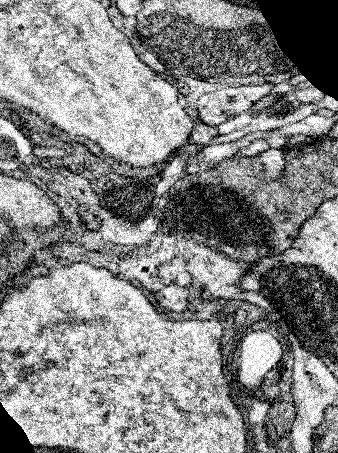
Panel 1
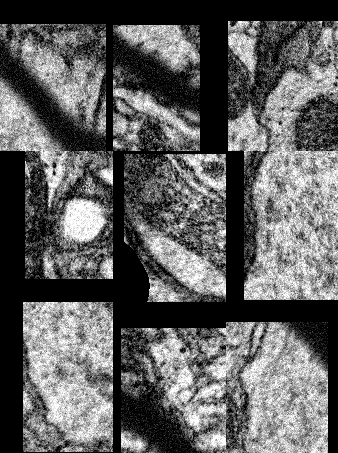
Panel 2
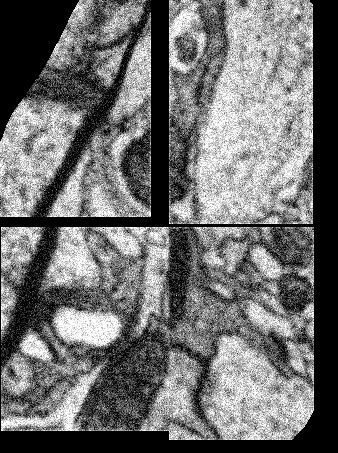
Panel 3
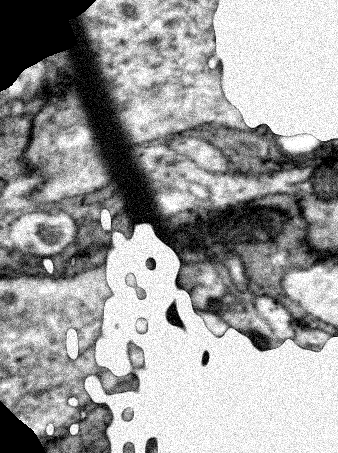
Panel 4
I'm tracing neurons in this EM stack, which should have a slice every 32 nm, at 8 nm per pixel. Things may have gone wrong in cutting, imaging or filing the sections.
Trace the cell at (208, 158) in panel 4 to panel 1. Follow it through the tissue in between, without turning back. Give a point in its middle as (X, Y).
(175, 298)

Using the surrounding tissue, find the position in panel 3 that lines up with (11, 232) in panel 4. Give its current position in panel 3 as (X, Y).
(183, 12)

